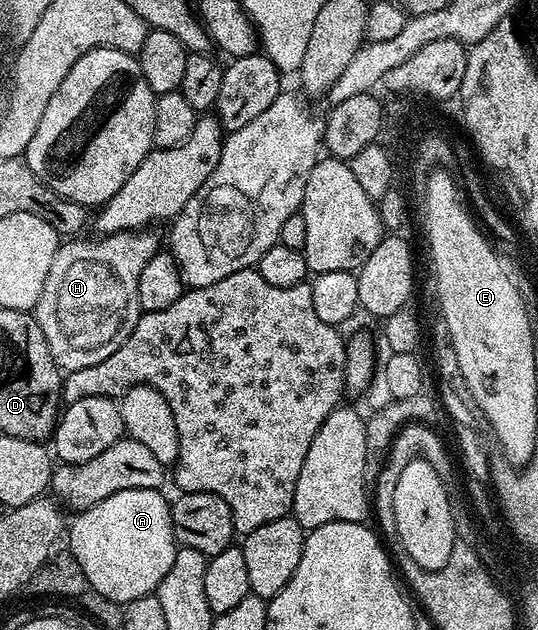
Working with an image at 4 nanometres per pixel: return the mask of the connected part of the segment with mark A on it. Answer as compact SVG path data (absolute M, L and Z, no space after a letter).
M160 489L118 491L94 507L77 512L73 521L71 518L66 529L66 549L74 555L74 559L78 559L78 567L82 567L91 592L106 595L106 599L111 601L127 603L155 594L162 579L166 579L166 571L170 571L174 563L178 542L172 530L172 507L169 498L164 498L162 494Z

